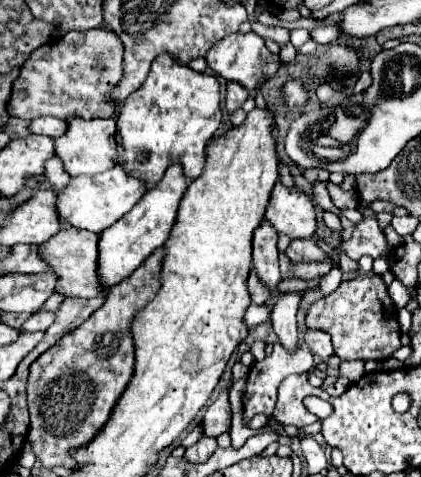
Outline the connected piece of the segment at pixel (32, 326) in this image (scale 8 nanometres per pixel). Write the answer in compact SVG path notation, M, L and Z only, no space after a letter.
M37 312L29 320L23 322L23 326L19 328L19 334L23 334L23 332L45 332L53 320L55 320L53 312Z

